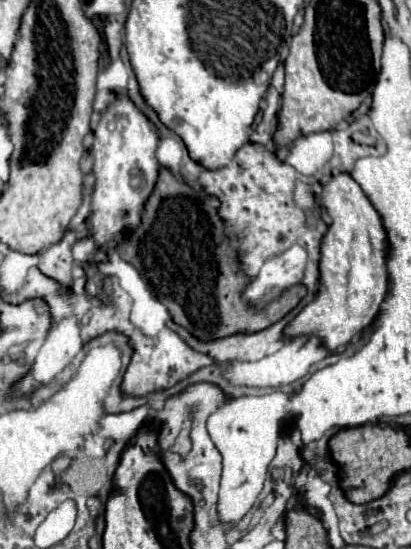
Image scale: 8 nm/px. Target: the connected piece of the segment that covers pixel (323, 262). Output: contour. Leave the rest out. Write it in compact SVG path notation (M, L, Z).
M336 172L320 188L318 202L330 218L322 238L320 258L320 290L304 310L292 320L288 338L302 334L318 334L326 350L334 352L358 338L374 320L388 294L386 274L386 230L380 214L368 202L360 184L346 172Z

